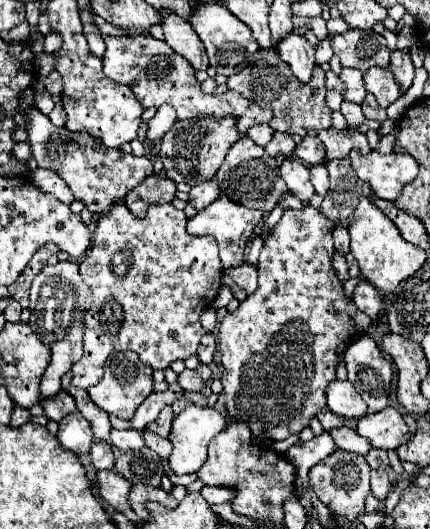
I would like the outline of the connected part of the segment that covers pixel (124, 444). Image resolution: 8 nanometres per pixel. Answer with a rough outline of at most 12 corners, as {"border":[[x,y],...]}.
{"border":[[112,430],[110,444],[122,452],[140,452],[142,430]]}

